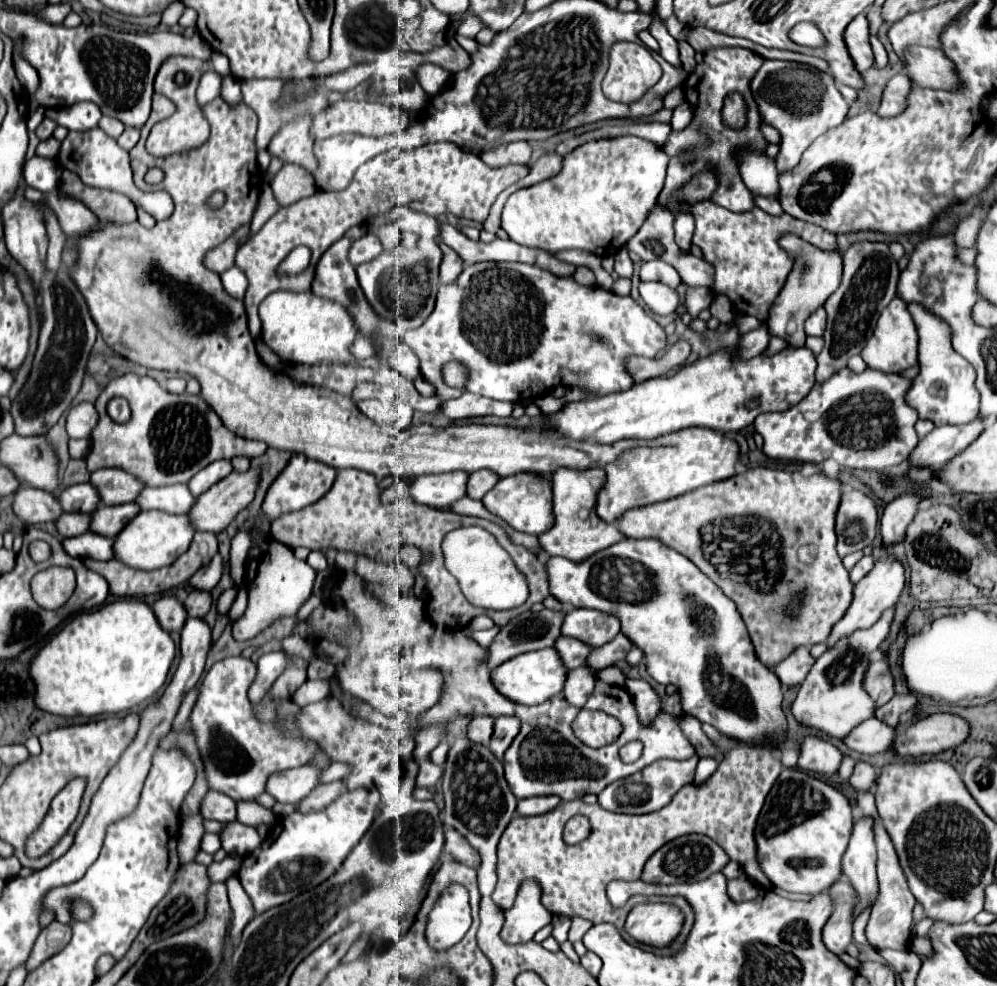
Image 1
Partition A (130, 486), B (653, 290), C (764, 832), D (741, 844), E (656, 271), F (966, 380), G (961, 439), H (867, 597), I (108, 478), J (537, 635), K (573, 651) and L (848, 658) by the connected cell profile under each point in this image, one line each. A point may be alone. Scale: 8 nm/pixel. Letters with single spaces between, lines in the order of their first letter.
A I
B
C
D
E
F
G
H
J
K
L

